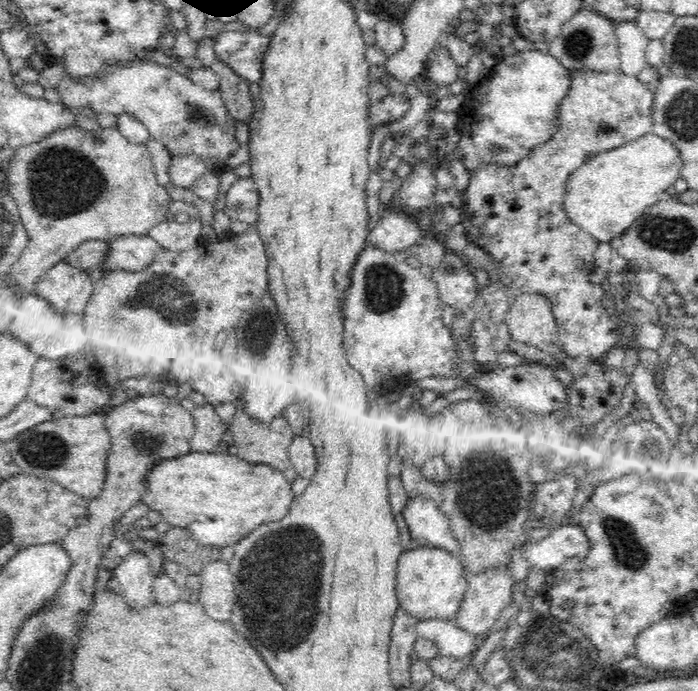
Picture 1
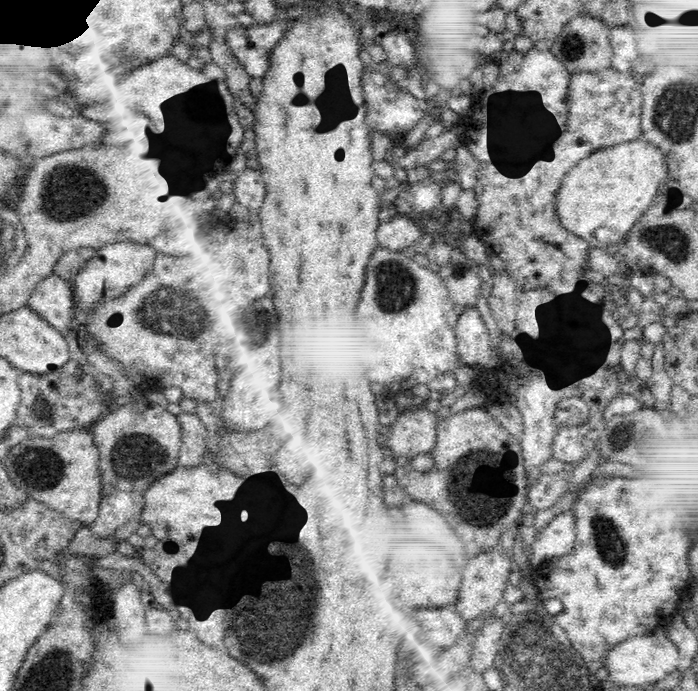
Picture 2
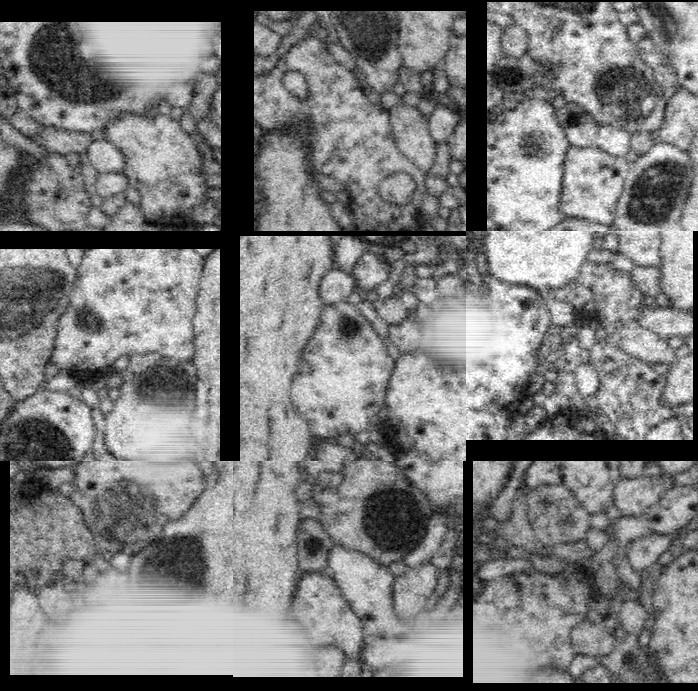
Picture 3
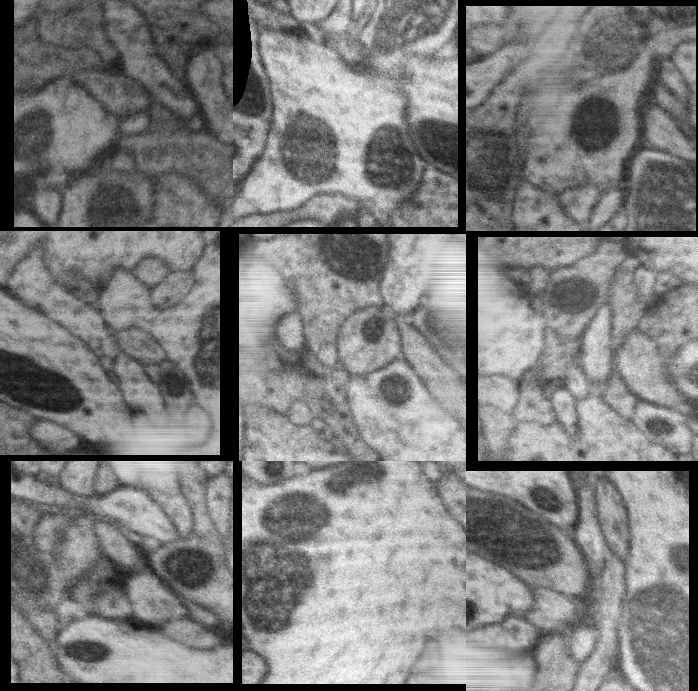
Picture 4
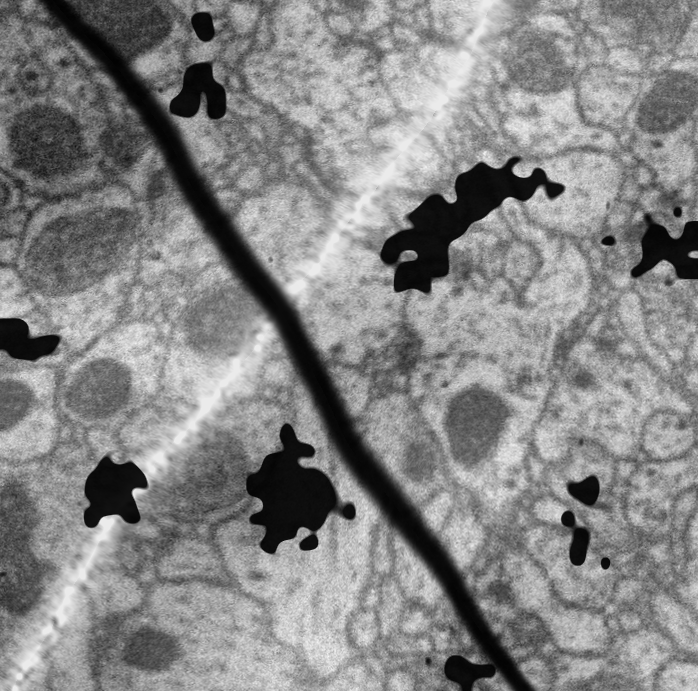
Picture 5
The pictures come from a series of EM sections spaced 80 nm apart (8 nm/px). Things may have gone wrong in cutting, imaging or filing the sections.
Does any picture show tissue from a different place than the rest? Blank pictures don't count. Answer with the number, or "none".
4

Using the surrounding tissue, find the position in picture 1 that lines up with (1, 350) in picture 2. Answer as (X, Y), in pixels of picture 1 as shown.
(21, 340)

